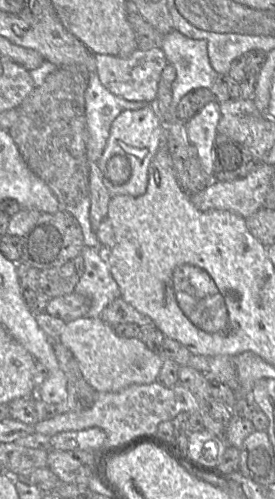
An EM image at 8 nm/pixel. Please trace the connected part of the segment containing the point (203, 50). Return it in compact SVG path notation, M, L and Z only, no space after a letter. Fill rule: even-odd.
M172 30L163 38L162 50L168 64L176 69L176 79L172 82L171 117L187 93L198 88L211 88L218 76L211 66L207 42L191 39L177 30Z

